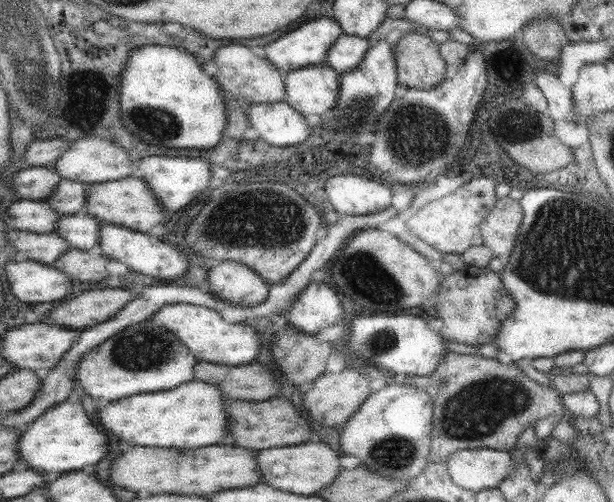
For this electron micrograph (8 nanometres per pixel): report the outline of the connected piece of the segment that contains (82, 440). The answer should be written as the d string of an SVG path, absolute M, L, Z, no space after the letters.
M83 399L66 401L52 407L25 430L18 444L18 451L25 461L23 468L39 471L51 480L57 474L83 470L107 456L112 435L87 416L83 402Z

